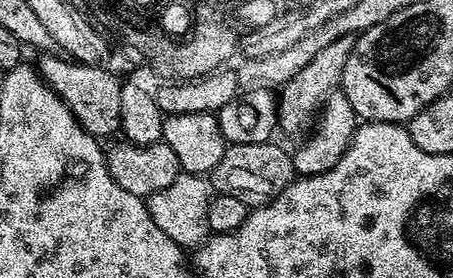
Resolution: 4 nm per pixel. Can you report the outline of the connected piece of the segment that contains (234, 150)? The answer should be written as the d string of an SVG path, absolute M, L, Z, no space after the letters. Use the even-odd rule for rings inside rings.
M276 142L228 143L221 162L209 173L209 179L224 196L236 196L248 205L262 206L277 194L284 192L296 179L295 161L290 151L286 152Z

